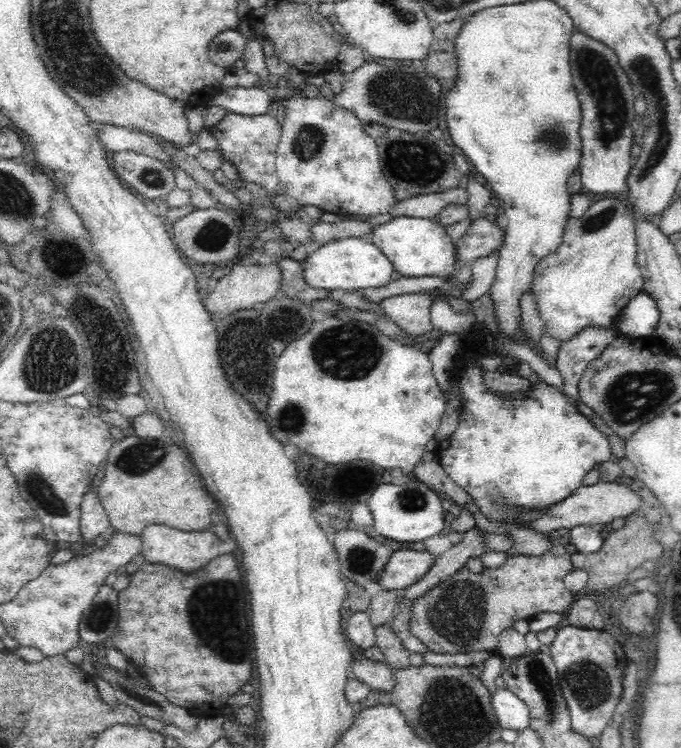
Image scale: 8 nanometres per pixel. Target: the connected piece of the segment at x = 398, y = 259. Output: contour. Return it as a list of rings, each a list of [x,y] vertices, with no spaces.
[[[400,216],[392,218],[389,222],[376,225],[370,230],[367,239],[371,240],[390,259],[394,270],[403,277],[438,276],[439,278],[453,278],[457,264],[456,244],[452,243],[445,228],[432,219]]]

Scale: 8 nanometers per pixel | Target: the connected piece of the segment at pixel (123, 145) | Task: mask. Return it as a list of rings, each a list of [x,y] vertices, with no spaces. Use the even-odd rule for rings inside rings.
[[[101,124],[101,126],[103,128],[96,130],[95,134],[99,136],[102,152],[106,152],[106,155],[126,151],[142,153],[157,158],[170,169],[172,168],[173,162],[170,160],[170,156],[149,134],[115,124]]]

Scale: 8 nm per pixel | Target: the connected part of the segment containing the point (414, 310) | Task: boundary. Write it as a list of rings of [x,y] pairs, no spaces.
[[[426,292],[404,293],[385,298],[380,302],[380,306],[389,316],[388,318],[394,321],[404,332],[416,336],[416,334],[422,335],[424,332],[430,332],[433,329],[429,311],[432,302],[432,298]]]

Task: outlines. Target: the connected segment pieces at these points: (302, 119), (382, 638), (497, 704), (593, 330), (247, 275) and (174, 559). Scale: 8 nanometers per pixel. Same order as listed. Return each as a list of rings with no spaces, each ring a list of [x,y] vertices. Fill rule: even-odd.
[[[246,37],[246,46],[242,56],[239,58],[239,66],[244,68],[246,73],[256,79],[256,86],[267,89],[270,95],[275,96],[279,101],[281,97],[285,106],[285,119],[281,124],[281,138],[275,154],[275,165],[277,175],[285,186],[285,192],[294,198],[299,205],[315,206],[322,212],[335,215],[356,214],[358,216],[376,216],[387,214],[390,209],[397,206],[397,199],[394,196],[393,188],[390,187],[391,180],[386,180],[382,175],[380,160],[376,142],[366,134],[363,123],[349,110],[341,108],[333,101],[326,98],[318,98],[318,110],[314,108],[316,102],[304,102],[302,98],[290,98],[285,92],[274,92],[266,84],[270,75],[266,57],[258,37]]]
[[[392,622],[385,623],[383,626],[375,628],[377,638],[376,645],[384,653],[385,664],[392,670],[401,670],[411,665],[409,650],[405,647],[400,637],[390,627]]]
[[[509,689],[494,692],[492,704],[502,729],[521,732],[529,727],[530,709]]]
[[[615,325],[608,328],[590,326],[582,330],[580,334],[574,336],[567,344],[560,346],[556,359],[556,367],[564,379],[564,386],[560,389],[572,403],[576,400],[576,396],[579,395],[579,380],[587,364],[602,353],[608,345],[614,344],[613,342],[620,337],[622,337],[622,332],[619,332]]]
[[[273,259],[263,260],[261,264],[251,267],[237,264],[232,267],[228,275],[224,275],[217,282],[212,290],[208,290],[207,298],[202,300],[206,311],[210,313],[213,320],[222,320],[235,312],[254,309],[256,304],[267,303],[280,291],[280,269]]]
[[[148,525],[141,534],[142,555],[147,563],[159,563],[174,567],[177,571],[192,573],[210,563],[215,557],[222,555],[228,548],[210,529],[201,531],[182,532],[178,529],[163,525]]]

